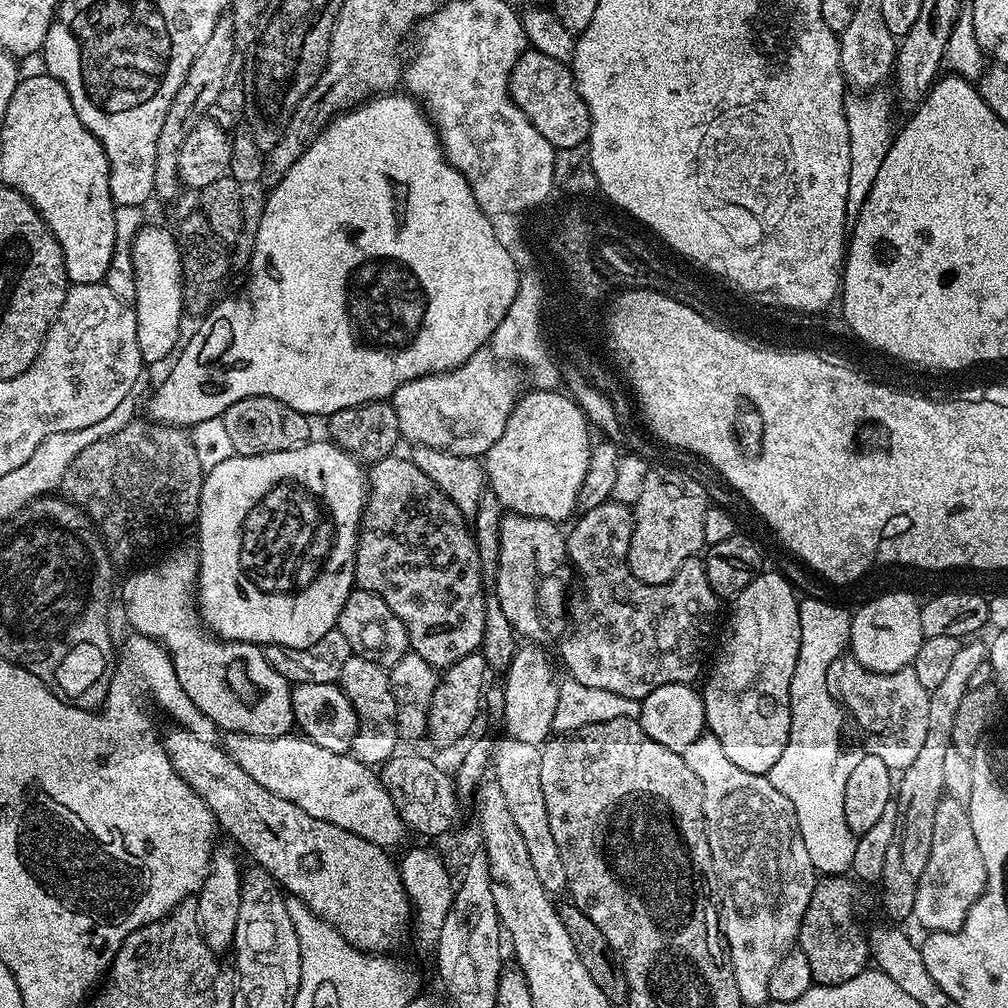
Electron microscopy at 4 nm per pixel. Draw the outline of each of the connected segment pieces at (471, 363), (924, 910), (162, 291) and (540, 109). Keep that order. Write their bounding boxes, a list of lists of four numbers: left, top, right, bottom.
[[390,350,518,457],[912,826,988,932],[132,222,186,364],[508,50,592,148]]

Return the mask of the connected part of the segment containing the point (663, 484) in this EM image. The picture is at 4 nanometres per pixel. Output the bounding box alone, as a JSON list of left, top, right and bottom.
[628,467,710,584]

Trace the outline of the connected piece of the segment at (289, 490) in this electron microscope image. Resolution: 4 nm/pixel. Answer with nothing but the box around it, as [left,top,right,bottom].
[198,439,370,648]

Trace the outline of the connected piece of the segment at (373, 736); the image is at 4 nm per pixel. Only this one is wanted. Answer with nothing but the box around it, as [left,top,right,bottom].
[338,654,402,766]

